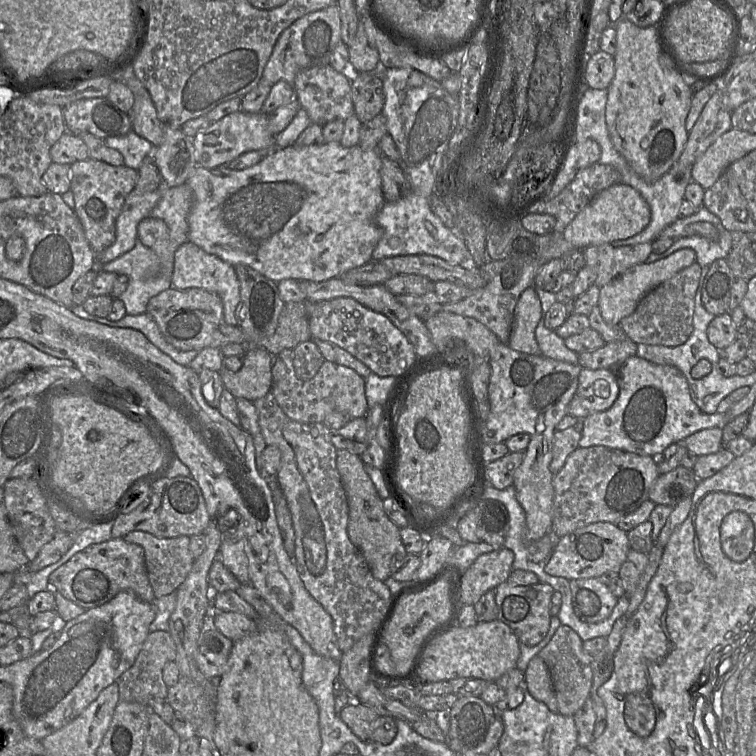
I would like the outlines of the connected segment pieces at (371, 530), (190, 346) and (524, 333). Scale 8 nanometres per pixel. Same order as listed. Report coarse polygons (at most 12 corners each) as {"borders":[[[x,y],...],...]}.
{"borders":[[[338,449],[348,537],[385,582],[408,554],[360,456]],[[171,287],[146,312],[166,341],[199,352],[247,344],[221,298]],[[527,288],[514,310],[508,345],[542,355],[535,337],[542,306]]]}

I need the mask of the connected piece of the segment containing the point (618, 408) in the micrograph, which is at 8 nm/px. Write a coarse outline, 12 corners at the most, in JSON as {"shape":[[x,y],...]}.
{"shape":[[615,364],[619,395],[584,418],[581,448],[639,455],[722,429],[674,366]]}

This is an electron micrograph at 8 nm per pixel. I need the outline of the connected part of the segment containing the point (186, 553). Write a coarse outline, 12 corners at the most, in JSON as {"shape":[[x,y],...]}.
{"shape":[[132,531],[156,599],[176,591],[195,561],[189,536]]}

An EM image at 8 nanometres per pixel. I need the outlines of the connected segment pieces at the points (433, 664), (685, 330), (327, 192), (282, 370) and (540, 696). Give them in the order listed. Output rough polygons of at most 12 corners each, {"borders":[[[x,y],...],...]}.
{"borders":[[[495,619],[457,625],[424,652],[426,683],[495,682],[517,666],[519,640]],[[696,261],[618,325],[636,344],[676,347],[693,332]],[[382,155],[196,167],[188,241],[276,283],[373,260]],[[294,350],[272,365],[271,392],[290,419],[365,417],[365,379],[325,360],[296,376]],[[538,655],[524,672],[524,688],[559,713],[550,671]]]}

